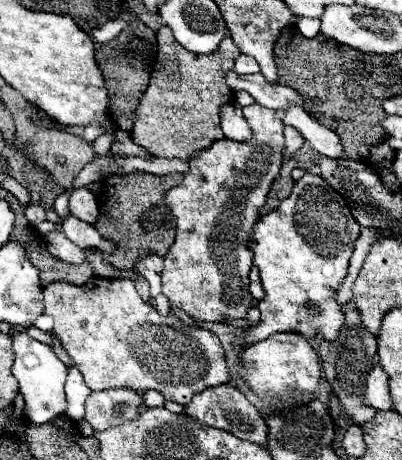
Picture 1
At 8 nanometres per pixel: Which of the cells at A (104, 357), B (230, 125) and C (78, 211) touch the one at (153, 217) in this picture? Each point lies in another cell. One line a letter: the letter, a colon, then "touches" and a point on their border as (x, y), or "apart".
A: touches (139, 293)
B: apart
C: touches (98, 208)

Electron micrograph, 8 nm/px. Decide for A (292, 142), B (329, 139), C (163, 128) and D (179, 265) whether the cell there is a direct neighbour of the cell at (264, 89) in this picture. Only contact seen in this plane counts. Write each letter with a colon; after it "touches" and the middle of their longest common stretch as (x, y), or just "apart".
A: apart
B: touches (297, 106)
C: touches (227, 83)
D: touches (268, 107)

